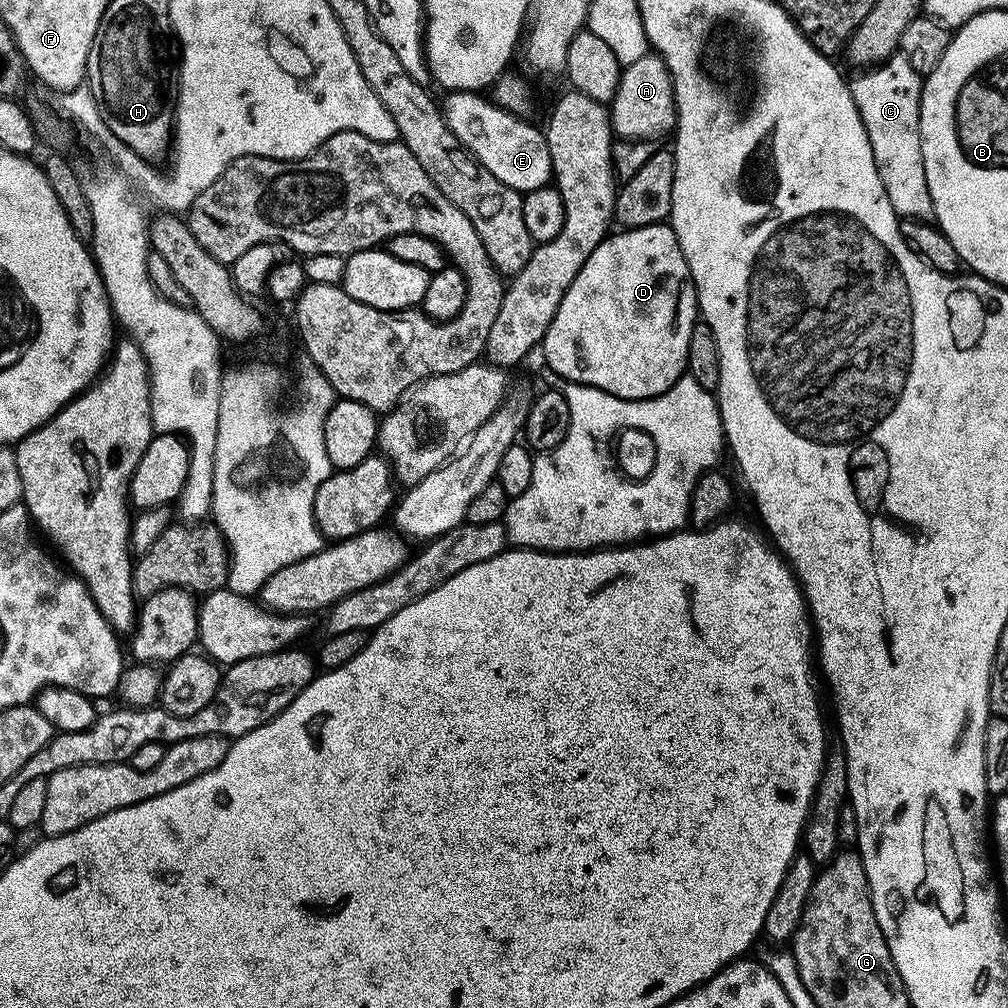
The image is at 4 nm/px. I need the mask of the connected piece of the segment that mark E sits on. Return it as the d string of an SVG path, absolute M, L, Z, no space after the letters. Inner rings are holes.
M449 93L446 98L446 102L443 101L442 104L442 111L448 127L450 128L450 130L452 130L461 146L465 148L465 150L467 150L467 152L469 152L469 154L471 154L473 158L477 159L477 161L479 161L481 165L486 167L488 172L491 172L491 174L493 174L495 178L498 178L498 180L500 180L502 184L505 184L506 186L508 186L508 188L512 188L512 190L523 196L540 189L547 188L551 185L551 182L553 181L555 175L555 172L553 170L553 156L550 154L548 137L541 129L539 131L536 127L528 124L529 121L526 121L523 117L517 117L513 115L511 112L506 111L504 108L498 107L493 101L490 101L489 99L488 101L484 100L485 97L483 95L480 95L479 93Z

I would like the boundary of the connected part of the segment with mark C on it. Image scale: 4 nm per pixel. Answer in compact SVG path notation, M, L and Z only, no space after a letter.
M897 54L884 64L861 71L859 74L861 76L856 81L853 79L850 84L852 97L866 126L866 134L870 134L870 146L874 146L874 162L882 178L882 186L886 186L890 206L894 206L896 215L901 221L935 221L934 198L930 198L930 182L926 182L926 162L922 158L920 141L920 103L924 97L925 77L920 76L918 70L914 70L914 66L910 66L910 62L903 54Z

